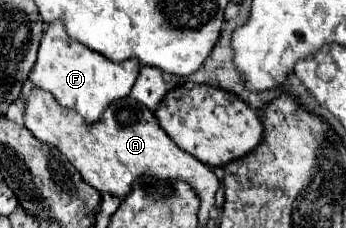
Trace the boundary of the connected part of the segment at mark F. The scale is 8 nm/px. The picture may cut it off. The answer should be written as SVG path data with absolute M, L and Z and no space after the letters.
M58 21L50 23L42 37L38 59L30 73L30 81L40 89L50 91L62 107L76 109L88 123L94 123L100 119L102 111L112 101L130 95L138 71L140 71L138 59L126 59L122 63L114 63L98 55L96 51L90 51L86 45L70 39L66 35L66 27L62 27L62 21Z

